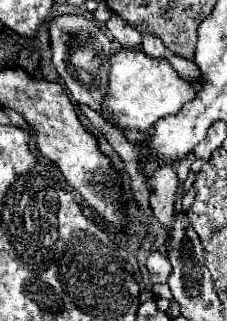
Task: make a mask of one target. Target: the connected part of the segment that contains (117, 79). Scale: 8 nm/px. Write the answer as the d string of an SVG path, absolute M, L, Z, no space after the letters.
M122 49L118 53L114 53L110 57L110 75L108 75L108 91L102 99L102 113L110 115L112 111L116 111L116 117L112 117L112 125L120 131L148 131L160 117L166 115L176 115L184 103L188 103L190 99L194 99L194 87L178 77L178 73L174 73L174 69L170 67L170 63L166 59L154 59L148 57L142 51L130 51L130 49Z

